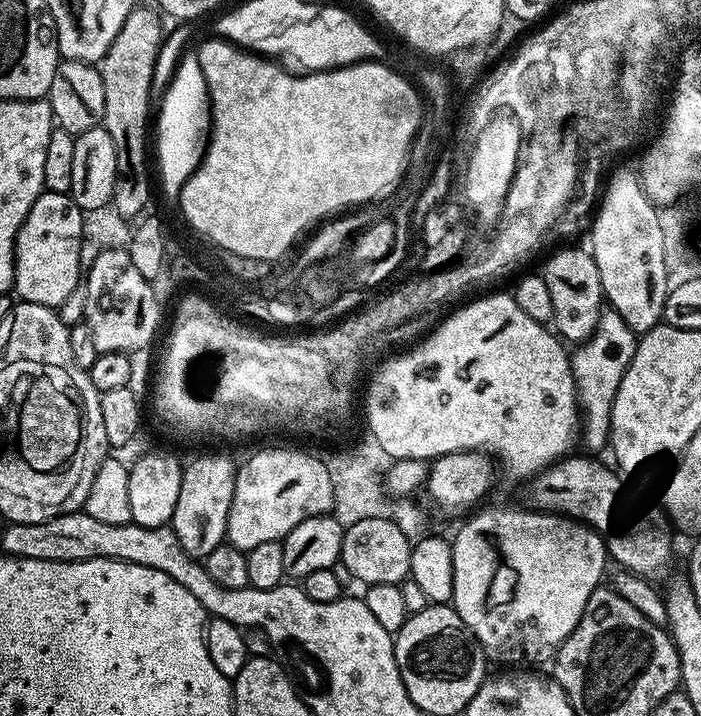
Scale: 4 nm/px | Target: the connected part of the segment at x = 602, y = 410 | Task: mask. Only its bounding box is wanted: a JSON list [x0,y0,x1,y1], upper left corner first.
[571,310,637,454]

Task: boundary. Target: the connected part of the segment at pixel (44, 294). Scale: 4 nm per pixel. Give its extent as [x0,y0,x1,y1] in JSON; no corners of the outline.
[14,190,85,309]

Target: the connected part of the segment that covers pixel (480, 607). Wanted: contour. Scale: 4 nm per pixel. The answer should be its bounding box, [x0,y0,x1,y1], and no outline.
[451,507,606,666]

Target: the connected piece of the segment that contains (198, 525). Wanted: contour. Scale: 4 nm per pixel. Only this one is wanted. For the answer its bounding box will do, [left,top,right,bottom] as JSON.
[170,452,237,558]

